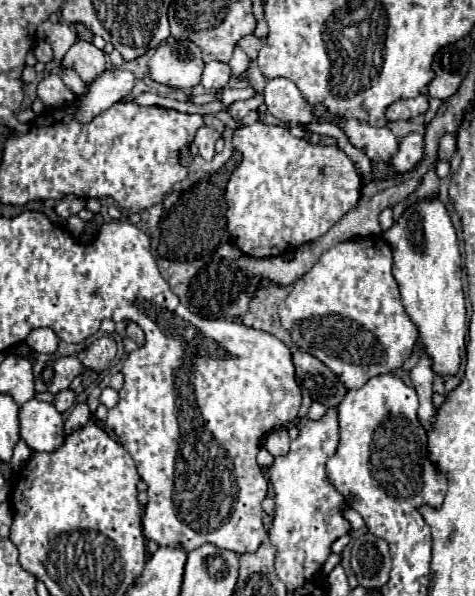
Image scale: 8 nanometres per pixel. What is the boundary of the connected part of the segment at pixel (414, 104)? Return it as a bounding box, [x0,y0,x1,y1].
[387,94,427,120]

